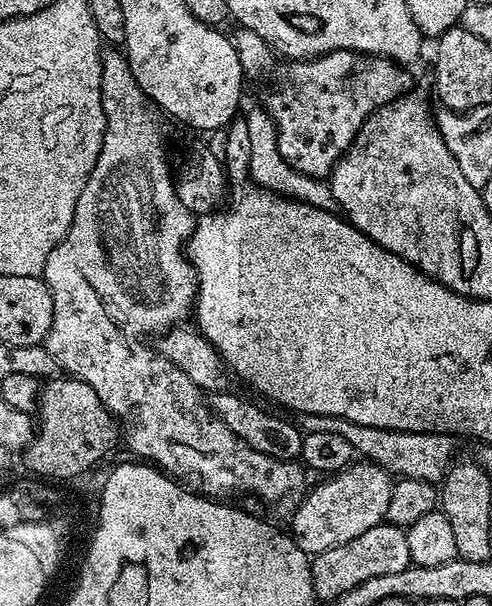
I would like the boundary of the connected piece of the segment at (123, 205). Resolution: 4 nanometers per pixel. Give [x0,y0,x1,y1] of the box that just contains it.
[42,51,306,501]

